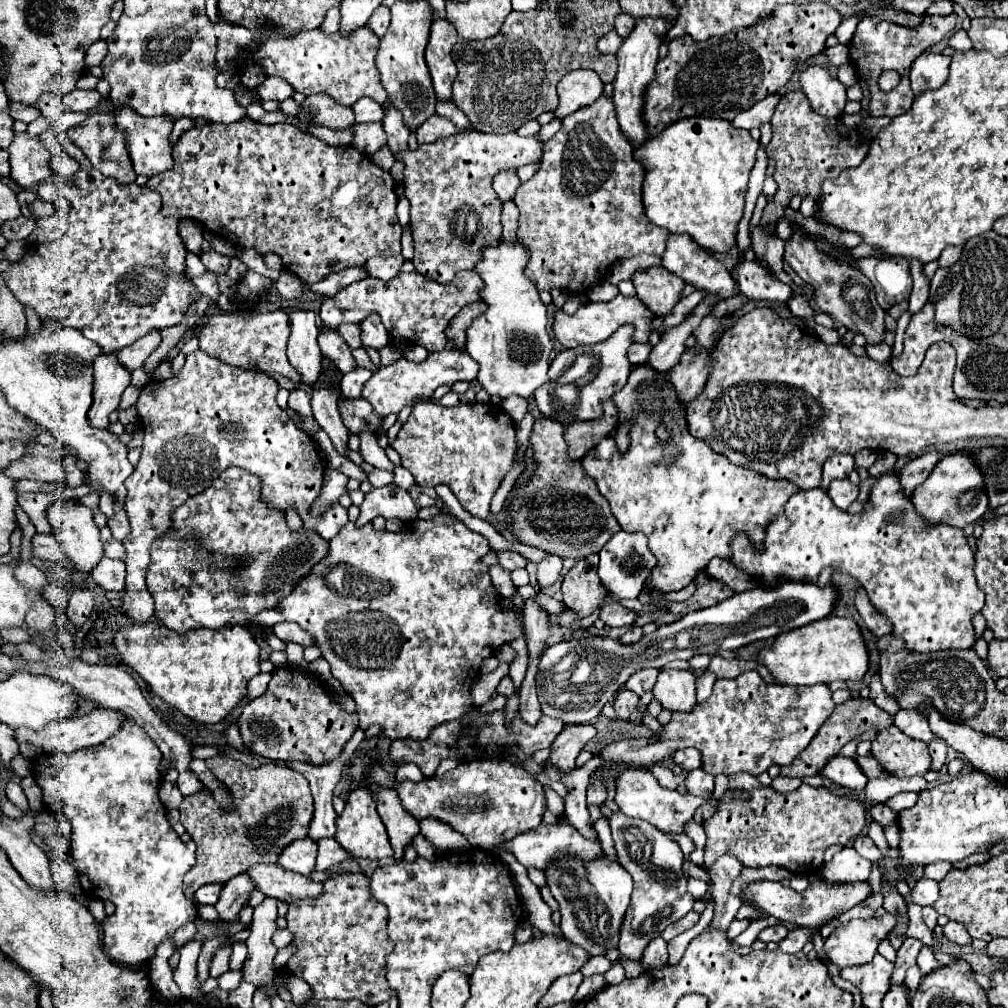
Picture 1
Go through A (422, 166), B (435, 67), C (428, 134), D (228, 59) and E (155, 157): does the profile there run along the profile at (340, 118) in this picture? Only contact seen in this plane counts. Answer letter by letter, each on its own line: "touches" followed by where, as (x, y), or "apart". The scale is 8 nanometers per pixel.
A: apart
B: apart
C: apart
D: touches (332, 98)
E: apart

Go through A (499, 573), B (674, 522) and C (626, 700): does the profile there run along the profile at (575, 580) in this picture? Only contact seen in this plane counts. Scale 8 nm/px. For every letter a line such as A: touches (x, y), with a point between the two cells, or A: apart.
A: apart
B: apart
C: apart

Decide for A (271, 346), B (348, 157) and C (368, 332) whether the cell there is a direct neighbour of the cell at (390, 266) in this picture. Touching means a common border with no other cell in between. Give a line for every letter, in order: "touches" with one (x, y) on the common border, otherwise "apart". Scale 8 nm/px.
A: apart
B: touches (382, 255)
C: apart

